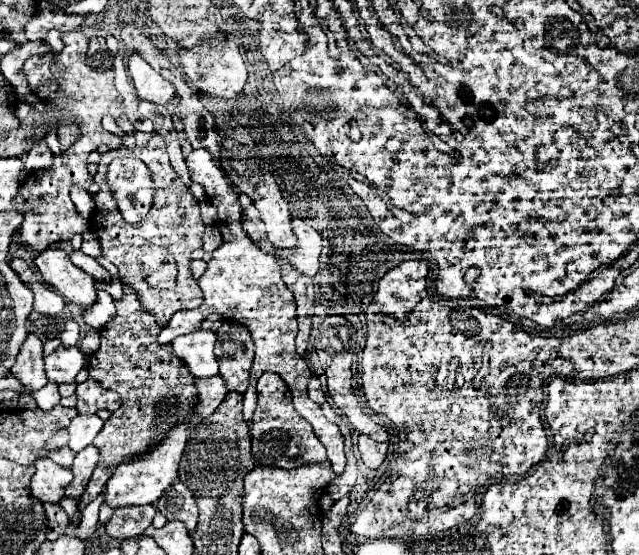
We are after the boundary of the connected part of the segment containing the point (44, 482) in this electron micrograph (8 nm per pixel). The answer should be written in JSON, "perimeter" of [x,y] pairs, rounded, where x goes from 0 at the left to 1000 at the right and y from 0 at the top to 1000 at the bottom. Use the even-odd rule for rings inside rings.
{"perimeter":[[[77,823],[55,831],[55,856],[49,863],[49,888],[64,906],[92,906],[102,892],[102,877],[114,867],[114,852],[105,841],[83,834]]]}

